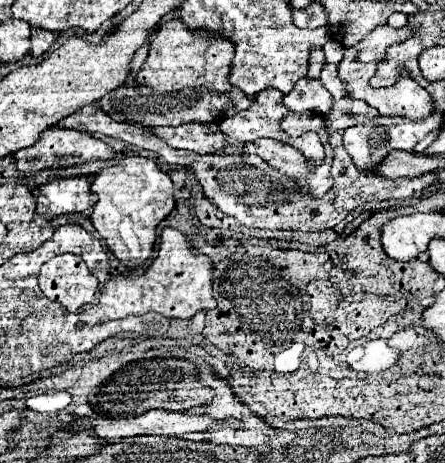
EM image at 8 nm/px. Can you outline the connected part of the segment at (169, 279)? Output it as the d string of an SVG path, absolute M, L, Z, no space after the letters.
M165 227L153 263L141 275L113 275L103 285L99 303L81 311L79 319L87 325L97 325L111 319L123 319L127 315L143 315L147 311L157 311L163 317L191 319L197 311L213 309L217 305L213 295L213 275L213 261L193 247L181 231Z

